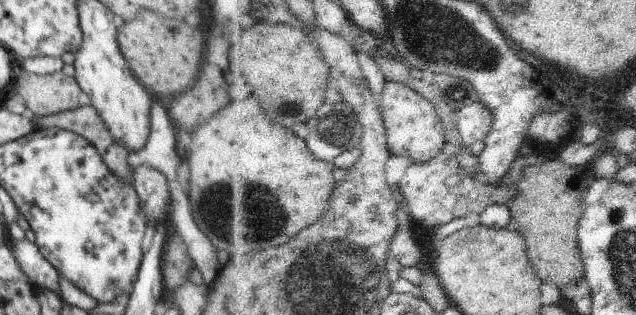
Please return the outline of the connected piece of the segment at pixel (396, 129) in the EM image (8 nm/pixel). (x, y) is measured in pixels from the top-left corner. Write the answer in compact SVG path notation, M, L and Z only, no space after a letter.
M386 82L382 95L377 98L387 129L388 146L396 156L408 156L414 163L426 164L438 158L446 146L447 126L431 100L399 82Z

